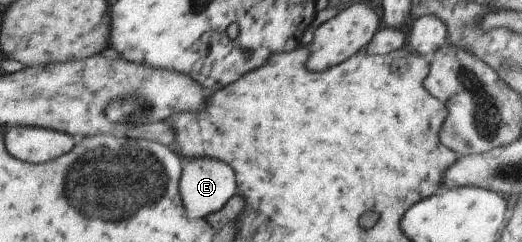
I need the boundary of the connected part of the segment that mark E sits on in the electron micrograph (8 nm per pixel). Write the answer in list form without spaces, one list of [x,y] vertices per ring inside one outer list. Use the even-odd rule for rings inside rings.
[[[182,158],[182,174],[178,180],[178,192],[189,219],[206,219],[218,212],[237,193],[233,170],[219,160],[211,158]]]

